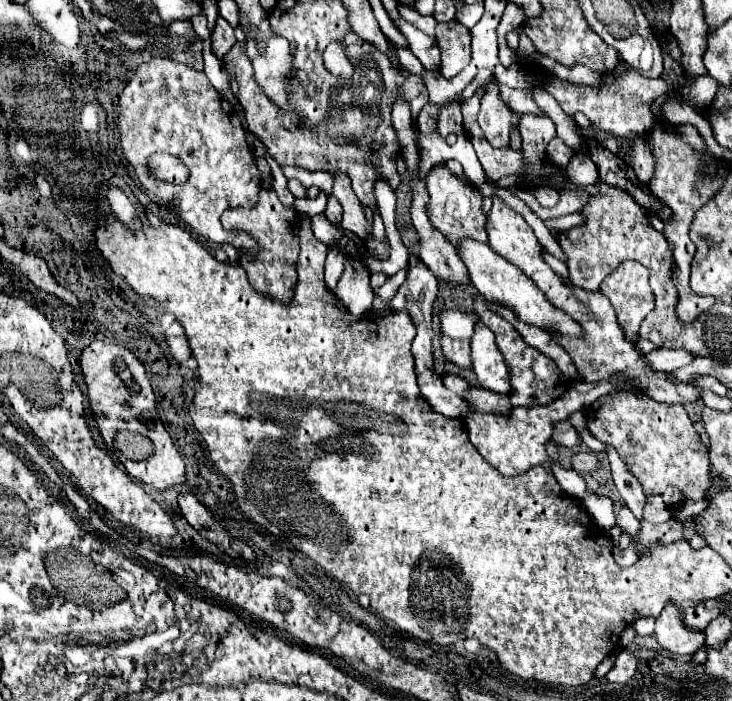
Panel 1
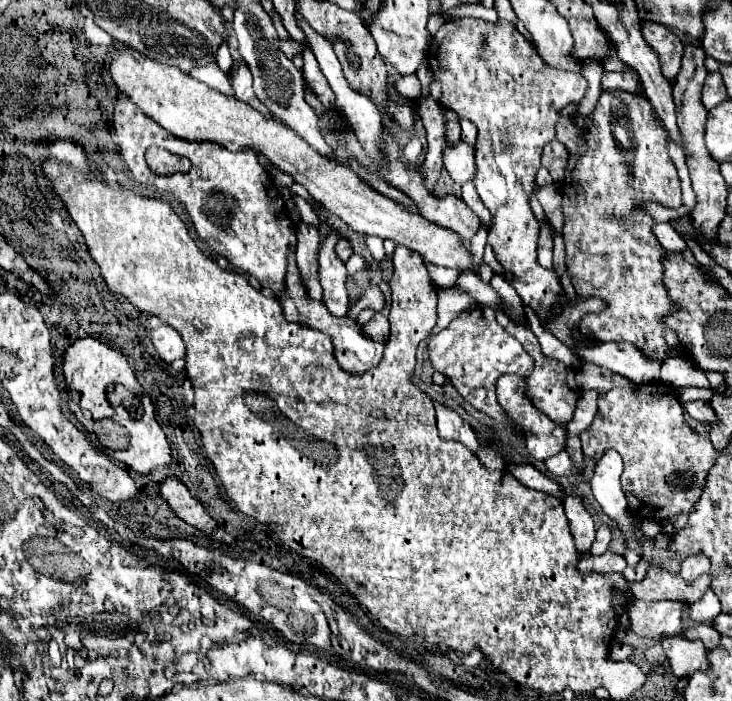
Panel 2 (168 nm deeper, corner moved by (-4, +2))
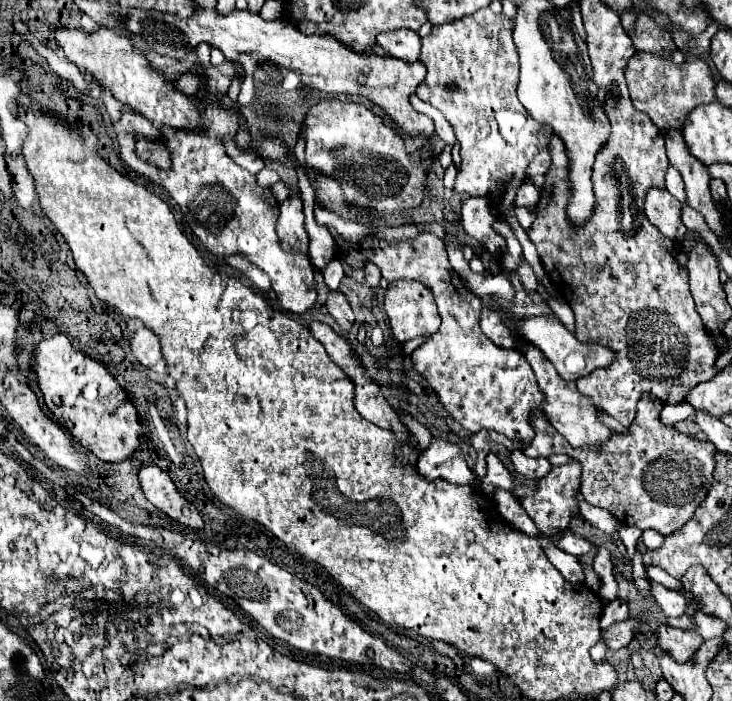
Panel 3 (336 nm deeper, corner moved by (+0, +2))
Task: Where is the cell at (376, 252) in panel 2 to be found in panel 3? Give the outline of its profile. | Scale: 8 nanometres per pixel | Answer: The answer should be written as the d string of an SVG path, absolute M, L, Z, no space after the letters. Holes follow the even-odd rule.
M367 264L363 270L365 270L365 282L371 288L375 288L379 284L379 280L381 280L381 270L377 266L373 266L373 264Z

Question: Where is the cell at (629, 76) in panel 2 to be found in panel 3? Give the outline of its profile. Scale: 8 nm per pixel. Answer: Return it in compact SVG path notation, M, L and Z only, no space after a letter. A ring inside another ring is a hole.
M635 54L625 66L625 78L631 94L631 102L637 110L649 114L649 118L661 128L681 128L689 112L695 106L713 102L715 98L715 78L709 64L701 58L687 58L683 66L677 66L673 60L659 58L653 54Z

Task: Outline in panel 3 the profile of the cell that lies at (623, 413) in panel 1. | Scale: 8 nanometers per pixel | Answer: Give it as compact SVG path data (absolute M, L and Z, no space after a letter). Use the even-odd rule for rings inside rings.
M643 396L637 402L637 416L635 416L633 424L627 428L627 432L613 432L613 436L609 436L607 444L601 444L601 448L569 448L569 444L565 444L565 440L561 440L561 434L555 428L551 428L551 424L545 420L545 414L541 410L531 412L529 422L535 430L535 440L523 448L523 454L529 458L551 456L551 454L571 456L573 460L577 460L581 464L581 470L583 470L581 494L585 496L587 502L609 510L621 524L631 524L641 530L653 528L667 536L667 534L675 532L677 528L681 528L691 518L695 508L703 502L703 498L707 496L711 482L713 482L715 448L709 440L703 442L703 440L691 438L675 428L661 424L659 414L661 414L663 406L665 404L661 404L661 400Z

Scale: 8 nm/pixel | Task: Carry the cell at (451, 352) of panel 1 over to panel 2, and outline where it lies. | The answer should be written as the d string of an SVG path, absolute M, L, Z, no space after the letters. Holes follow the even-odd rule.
M481 304L465 308L451 320L451 324L445 330L441 330L437 336L429 340L427 348L429 348L429 362L437 372L445 374L451 380L459 396L463 396L475 410L485 412L497 422L503 424L509 422L515 428L517 436L523 436L523 430L497 404L495 384L497 378L505 374L519 374L523 378L529 376L533 370L533 358L523 350L523 346L517 340L513 340L513 336L509 336L495 322L495 312L491 308L485 308Z

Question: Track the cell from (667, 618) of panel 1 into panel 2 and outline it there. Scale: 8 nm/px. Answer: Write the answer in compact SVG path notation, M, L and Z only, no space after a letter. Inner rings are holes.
M663 636L663 650L669 660L669 670L677 678L691 678L695 672L709 672L711 664L705 654L705 646L695 640L685 640L683 636Z

